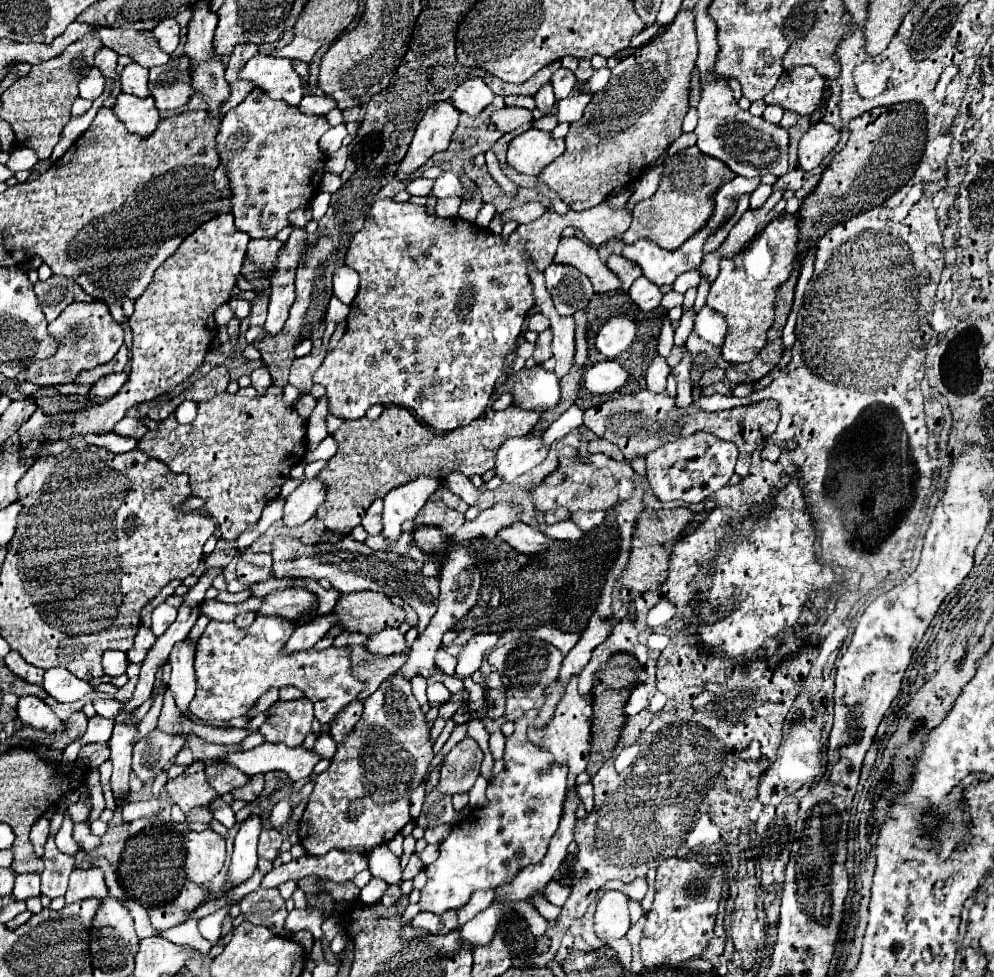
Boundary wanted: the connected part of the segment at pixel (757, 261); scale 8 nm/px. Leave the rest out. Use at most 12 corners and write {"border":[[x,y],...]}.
{"border":[[798,215],[770,221],[720,261],[708,307],[722,357],[752,361],[774,323],[776,289],[798,261]]}

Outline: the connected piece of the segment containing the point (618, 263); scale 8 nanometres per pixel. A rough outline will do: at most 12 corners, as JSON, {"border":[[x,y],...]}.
{"border":[[610,255],[606,265],[620,277],[624,291],[642,275],[636,263]]}

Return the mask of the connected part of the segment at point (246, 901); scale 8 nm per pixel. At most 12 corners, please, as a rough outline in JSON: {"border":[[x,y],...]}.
{"border":[[258,887],[240,901],[252,925],[276,935],[288,911],[278,889]]}

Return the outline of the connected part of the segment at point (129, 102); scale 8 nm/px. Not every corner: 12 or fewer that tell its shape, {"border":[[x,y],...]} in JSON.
{"border":[[122,93],[112,111],[128,131],[150,137],[162,119],[152,97]]}

